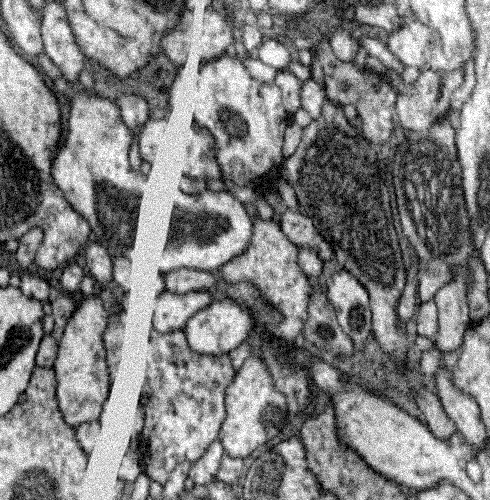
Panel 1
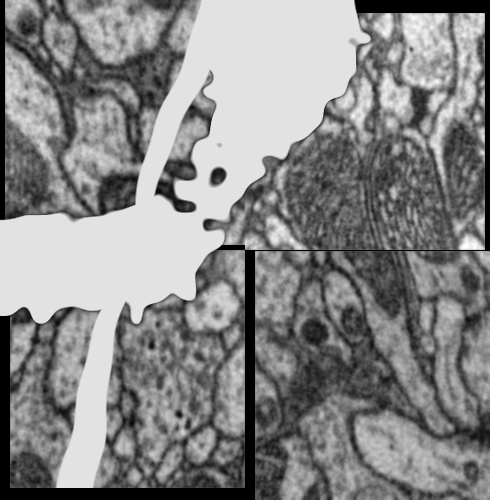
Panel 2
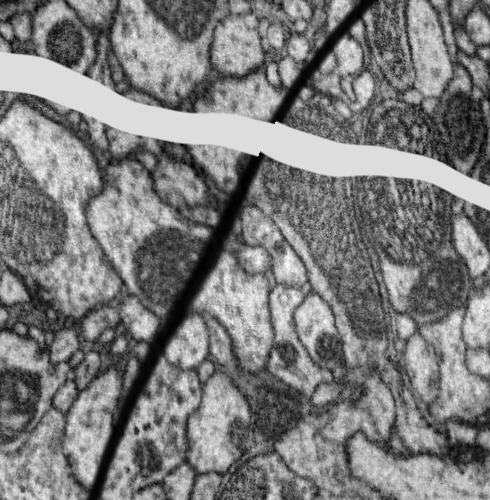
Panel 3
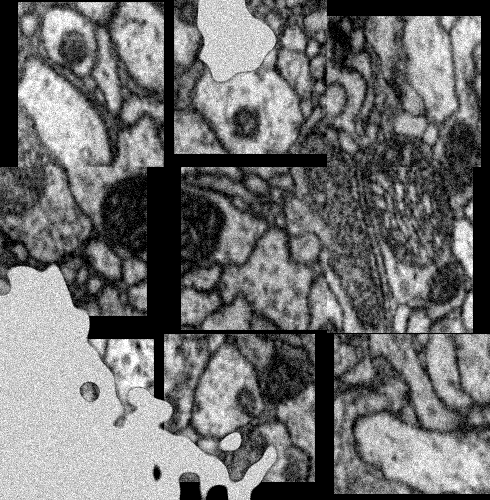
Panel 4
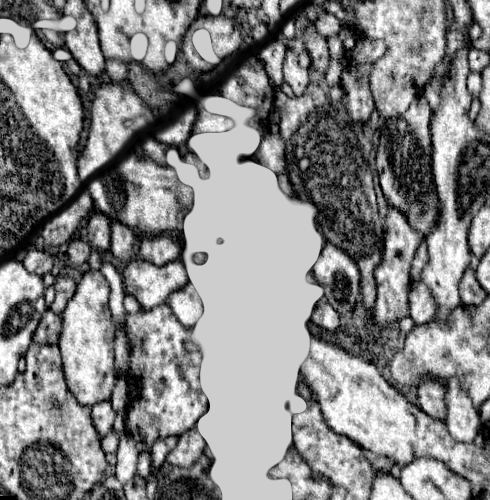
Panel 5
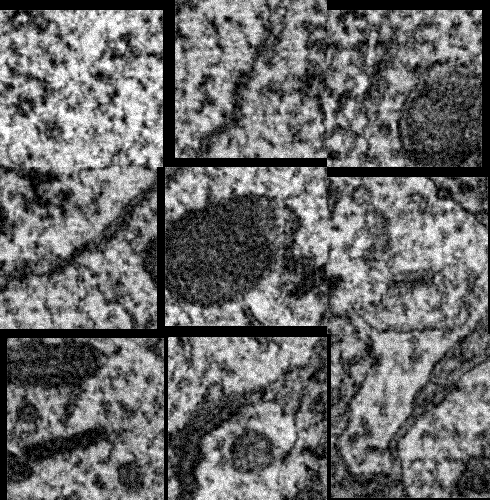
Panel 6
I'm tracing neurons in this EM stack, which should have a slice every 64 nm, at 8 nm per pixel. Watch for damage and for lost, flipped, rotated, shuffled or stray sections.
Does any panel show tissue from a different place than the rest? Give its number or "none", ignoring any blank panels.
6

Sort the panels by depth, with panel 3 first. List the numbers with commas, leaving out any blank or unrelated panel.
3, 4, 2, 1, 5

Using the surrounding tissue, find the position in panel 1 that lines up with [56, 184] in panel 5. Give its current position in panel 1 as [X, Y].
[33, 187]

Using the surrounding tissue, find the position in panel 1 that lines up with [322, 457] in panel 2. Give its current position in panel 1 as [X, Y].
[321, 458]

